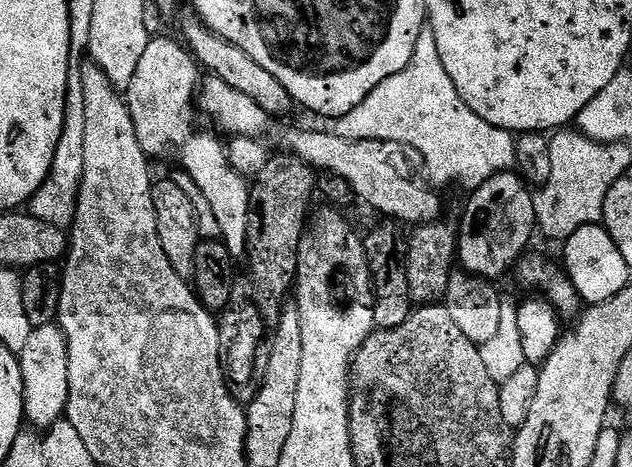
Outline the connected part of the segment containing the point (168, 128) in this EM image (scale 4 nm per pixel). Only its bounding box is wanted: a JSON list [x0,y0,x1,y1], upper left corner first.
[124,37,200,160]

